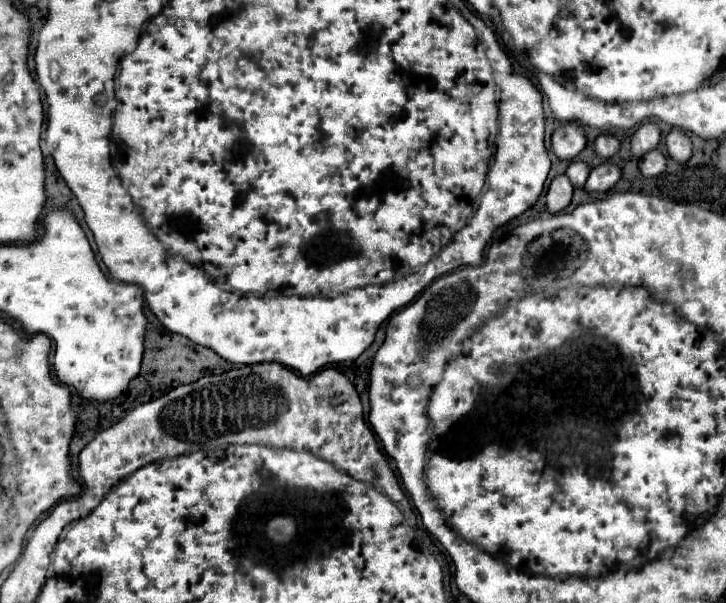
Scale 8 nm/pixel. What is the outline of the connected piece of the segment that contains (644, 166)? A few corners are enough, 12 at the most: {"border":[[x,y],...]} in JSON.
{"border":[[659,150],[647,152],[639,160],[645,178],[665,172],[667,160]]}

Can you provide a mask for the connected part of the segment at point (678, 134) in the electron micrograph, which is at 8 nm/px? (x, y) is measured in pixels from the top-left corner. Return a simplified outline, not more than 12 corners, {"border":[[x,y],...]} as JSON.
{"border":[[673,128],[667,134],[667,152],[675,162],[691,158],[691,140]]}

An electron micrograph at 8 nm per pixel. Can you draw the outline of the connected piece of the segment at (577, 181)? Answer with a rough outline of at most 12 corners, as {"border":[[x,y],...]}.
{"border":[[571,162],[565,174],[575,188],[583,188],[589,164]]}

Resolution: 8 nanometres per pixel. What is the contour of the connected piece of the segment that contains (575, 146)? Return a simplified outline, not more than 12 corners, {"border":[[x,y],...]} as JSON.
{"border":[[579,124],[553,132],[551,148],[561,160],[573,160],[587,138]]}

